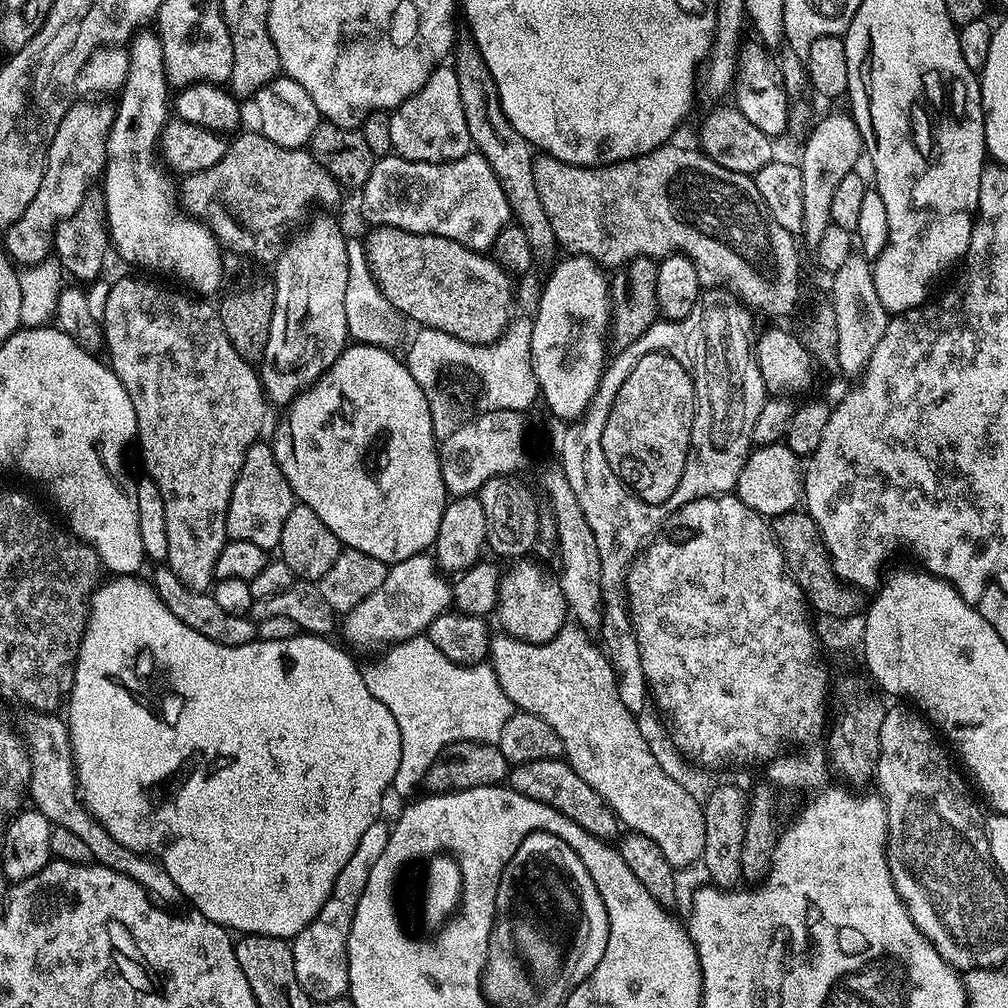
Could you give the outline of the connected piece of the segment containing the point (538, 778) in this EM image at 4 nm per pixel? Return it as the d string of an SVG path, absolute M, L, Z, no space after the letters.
M567 759L511 765L506 784L529 801L542 802L557 808L566 818L582 826L582 830L594 834L600 840L611 841L613 839L611 836L615 834L616 828L618 829L616 814L611 806L602 798L602 794L598 794L598 790L594 790L594 786L590 786L590 782L586 782L572 769Z

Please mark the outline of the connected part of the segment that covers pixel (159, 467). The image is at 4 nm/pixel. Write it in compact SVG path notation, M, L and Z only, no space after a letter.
M124 276L112 284L108 297L104 300L104 333L103 347L108 348L107 363L114 375L122 382L126 394L130 394L130 402L134 402L134 418L136 419L135 439L140 440L140 460L144 463L147 479L158 486L162 494L162 506L166 506L166 546L168 547L167 567L191 592L208 592L214 583L218 554L222 554L224 545L228 543L226 530L226 514L230 506L230 494L234 490L234 482L238 478L238 470L242 470L242 458L246 458L246 450L261 439L260 431L264 428L264 404L266 393L261 385L257 369L239 356L238 351L230 344L222 326L222 318L215 303L204 298L183 296L180 292L171 292L160 284L151 284L148 280L139 280L136 276Z

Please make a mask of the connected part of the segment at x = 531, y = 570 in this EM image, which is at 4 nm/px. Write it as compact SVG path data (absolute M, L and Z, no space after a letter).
M530 558L515 559L507 571L501 573L497 584L495 615L505 635L528 644L544 644L553 640L568 622L570 613L559 577L546 572Z

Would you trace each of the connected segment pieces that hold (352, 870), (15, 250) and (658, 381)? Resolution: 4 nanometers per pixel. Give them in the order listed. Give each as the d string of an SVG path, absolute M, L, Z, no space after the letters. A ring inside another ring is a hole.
M378 819L374 826L367 828L366 834L362 834L354 854L350 854L346 866L342 866L342 874L338 874L330 898L326 898L322 910L318 910L318 914L291 941L298 986L306 990L313 1002L348 996L348 939L352 919L358 910L362 890L366 890L366 882L370 882L370 870L374 870L374 862L378 862L382 850L386 850L390 828L384 823L383 819Z
M76 102L69 108L66 118L58 122L54 138L48 147L46 166L42 174L42 186L34 194L34 202L22 210L8 231L3 233L3 251L17 265L27 266L45 260L54 248L54 233L57 224L74 214L81 205L82 198L91 185L90 180L99 177L108 159L108 135L112 129L112 119L116 117L115 107L96 102ZM84 103L84 104L80 104Z
M657 350L638 358L634 370L630 370L629 376L626 377L626 382L622 382L622 390L618 390L618 394L614 398L614 406L610 406L610 418L606 418L600 438L602 454L610 466L613 477L620 479L635 493L638 499L644 500L648 504L661 506L667 505L668 499L674 494L674 490L678 490L678 482L682 482L682 474L688 465L688 454L692 450L692 427L696 413L696 391L694 390L692 373L686 367L685 361L679 355L676 355L677 357L674 355L676 354L668 350Z

